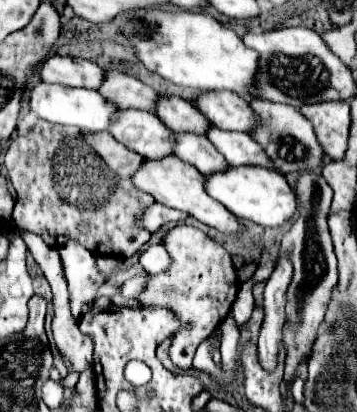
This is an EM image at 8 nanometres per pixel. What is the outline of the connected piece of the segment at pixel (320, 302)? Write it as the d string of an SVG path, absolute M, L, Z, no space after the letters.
M307 171L297 179L295 193L299 201L299 219L293 223L293 227L281 241L281 253L291 251L291 261L295 267L293 281L287 293L287 325L283 329L283 343L287 347L285 381L293 377L303 357L311 351L317 327L325 317L333 285L337 285L337 259L333 253L333 243L327 227L327 213L333 191L319 173Z

